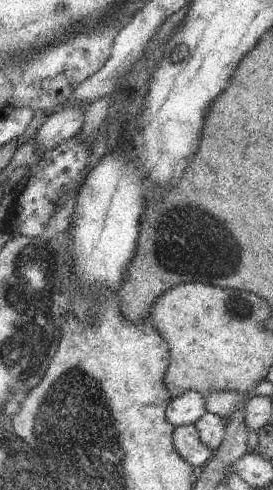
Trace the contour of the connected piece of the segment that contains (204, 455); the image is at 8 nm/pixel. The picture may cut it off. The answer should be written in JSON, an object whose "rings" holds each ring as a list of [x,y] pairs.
{"rings":[[[194,425],[175,427],[173,447],[191,467],[203,466],[213,457],[213,452],[200,442]]]}

